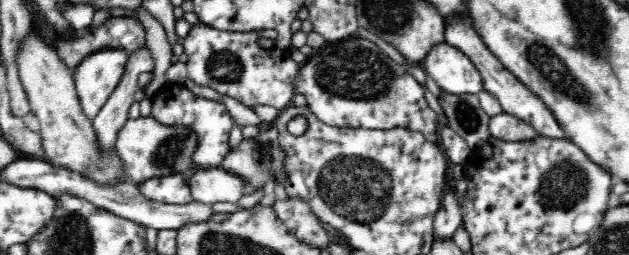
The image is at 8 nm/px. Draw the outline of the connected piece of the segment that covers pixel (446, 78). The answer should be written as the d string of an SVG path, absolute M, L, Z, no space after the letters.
M447 42L434 44L420 66L442 92L460 95L484 90L483 77L469 55Z

